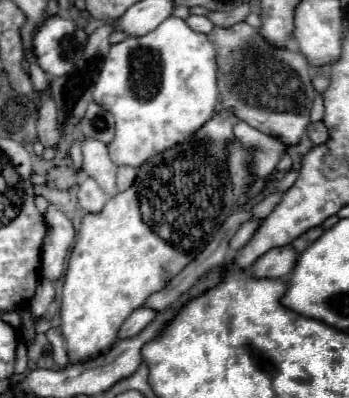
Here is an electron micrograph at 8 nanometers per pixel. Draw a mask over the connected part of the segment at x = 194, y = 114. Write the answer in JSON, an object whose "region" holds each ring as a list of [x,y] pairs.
{"region":[[[170,16],[148,34],[128,36],[126,40],[114,44],[94,88],[94,102],[98,102],[104,110],[110,110],[118,122],[118,134],[114,142],[108,144],[110,158],[114,158],[116,164],[126,162],[130,166],[138,166],[150,158],[150,154],[158,154],[158,150],[166,150],[182,142],[182,138],[190,138],[202,122],[212,118],[218,94],[216,48],[206,34],[194,32],[182,18]]]}

